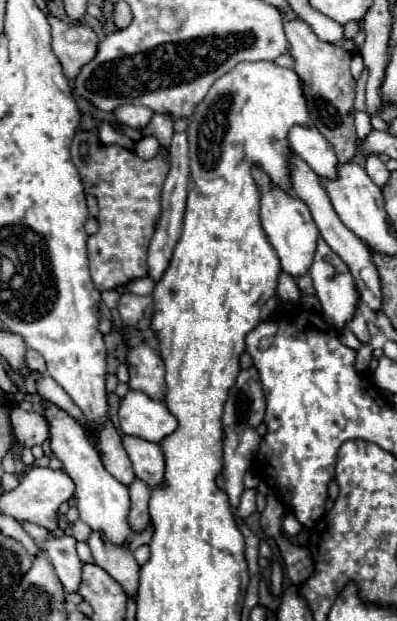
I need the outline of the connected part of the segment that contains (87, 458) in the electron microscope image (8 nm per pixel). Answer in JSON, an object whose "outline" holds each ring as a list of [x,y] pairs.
{"outline":[[[41,399],[41,407],[43,407],[43,417],[49,423],[49,441],[51,441],[51,451],[53,455],[63,463],[63,471],[73,479],[75,483],[75,497],[77,497],[77,509],[79,509],[79,519],[85,521],[91,529],[101,531],[111,543],[115,545],[125,545],[127,535],[131,535],[131,527],[127,523],[127,513],[129,513],[129,491],[125,485],[121,485],[111,473],[105,471],[97,449],[93,447],[93,443],[89,441],[85,429],[79,425],[79,421],[71,419],[71,415],[67,415],[67,411],[59,411],[59,407],[51,407],[51,403],[43,403]]]}

